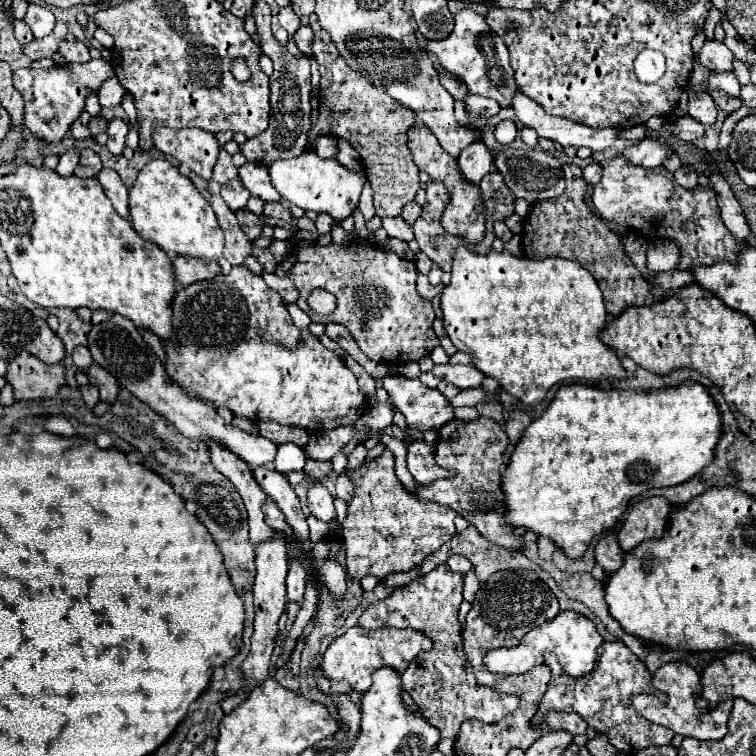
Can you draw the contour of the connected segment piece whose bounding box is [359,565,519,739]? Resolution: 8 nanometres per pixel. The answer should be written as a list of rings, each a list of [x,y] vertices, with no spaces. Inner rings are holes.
[[[447,565],[435,567],[431,573],[417,581],[393,591],[389,597],[369,605],[359,617],[359,625],[365,629],[377,627],[413,627],[433,639],[433,649],[419,653],[405,673],[401,675],[403,689],[413,697],[415,705],[425,713],[427,721],[435,721],[441,731],[441,739],[457,737],[459,725],[467,719],[479,719],[483,723],[497,723],[505,715],[517,709],[517,695],[501,693],[493,687],[479,685],[473,677],[471,665],[463,653],[459,605],[463,601],[463,575],[451,571]]]

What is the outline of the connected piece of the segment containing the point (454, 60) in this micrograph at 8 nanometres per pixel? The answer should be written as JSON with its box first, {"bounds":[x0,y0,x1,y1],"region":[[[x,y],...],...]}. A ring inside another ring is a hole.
{"bounds":[425,9,517,107],"region":[[[463,9],[455,15],[455,27],[449,37],[443,41],[429,41],[425,47],[431,55],[443,63],[453,75],[465,81],[469,93],[493,97],[501,107],[509,107],[513,101],[513,95],[517,93],[517,83],[513,77],[513,69],[509,65],[509,53],[503,39],[489,29],[485,19],[471,9]]]}

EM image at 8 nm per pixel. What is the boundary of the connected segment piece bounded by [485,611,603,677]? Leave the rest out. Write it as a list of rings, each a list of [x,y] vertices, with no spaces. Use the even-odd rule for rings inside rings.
[[[561,611],[555,619],[547,621],[541,627],[535,627],[533,631],[529,631],[517,647],[489,651],[485,655],[485,665],[493,673],[509,673],[509,675],[511,673],[513,675],[527,673],[529,669],[543,663],[543,653],[545,651],[553,651],[557,655],[559,663],[563,665],[563,669],[571,677],[581,677],[581,675],[585,675],[593,669],[595,659],[597,659],[597,647],[601,647],[601,645],[603,645],[603,637],[599,635],[593,621],[587,621],[581,613],[575,613],[575,611]]]

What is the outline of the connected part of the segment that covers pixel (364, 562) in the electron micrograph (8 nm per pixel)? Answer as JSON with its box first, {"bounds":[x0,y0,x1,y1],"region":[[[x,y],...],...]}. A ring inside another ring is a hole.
{"bounds":[343,449,457,581],"region":[[[385,449],[383,455],[371,461],[369,467],[359,467],[357,471],[353,471],[351,479],[355,483],[355,497],[349,501],[349,515],[343,523],[343,543],[347,549],[345,563],[351,579],[359,581],[365,575],[375,575],[377,579],[383,579],[389,573],[409,571],[453,537],[453,519],[457,517],[457,513],[439,503],[421,501],[415,493],[409,493],[393,471],[393,453],[389,449]]]}

